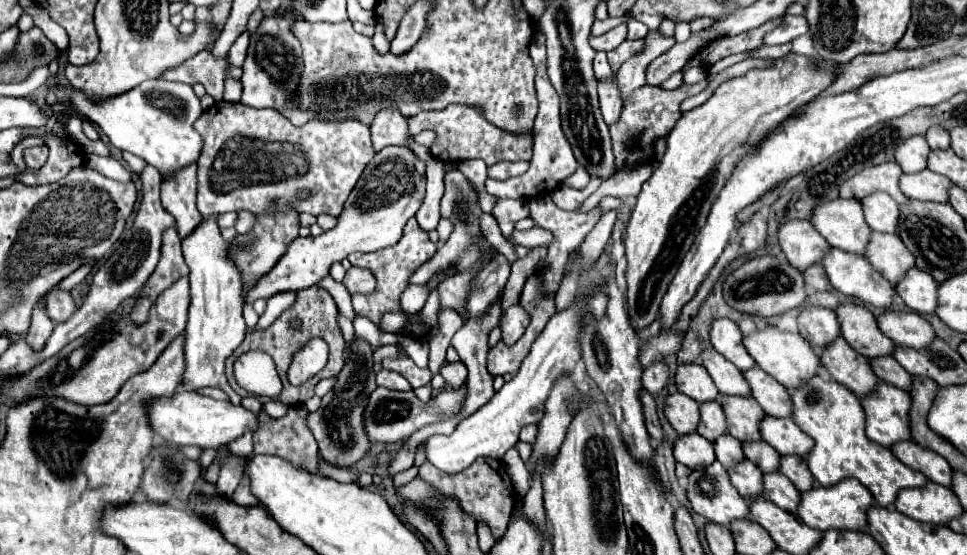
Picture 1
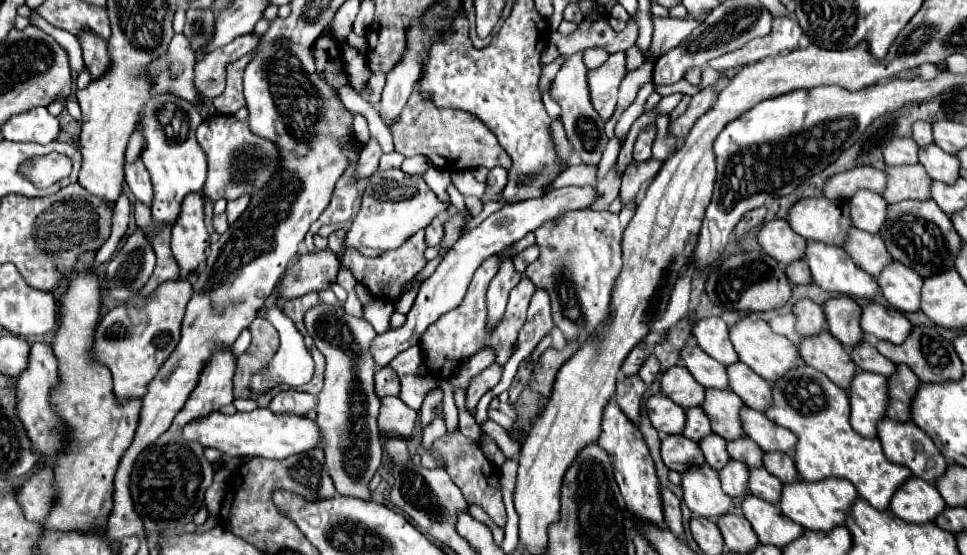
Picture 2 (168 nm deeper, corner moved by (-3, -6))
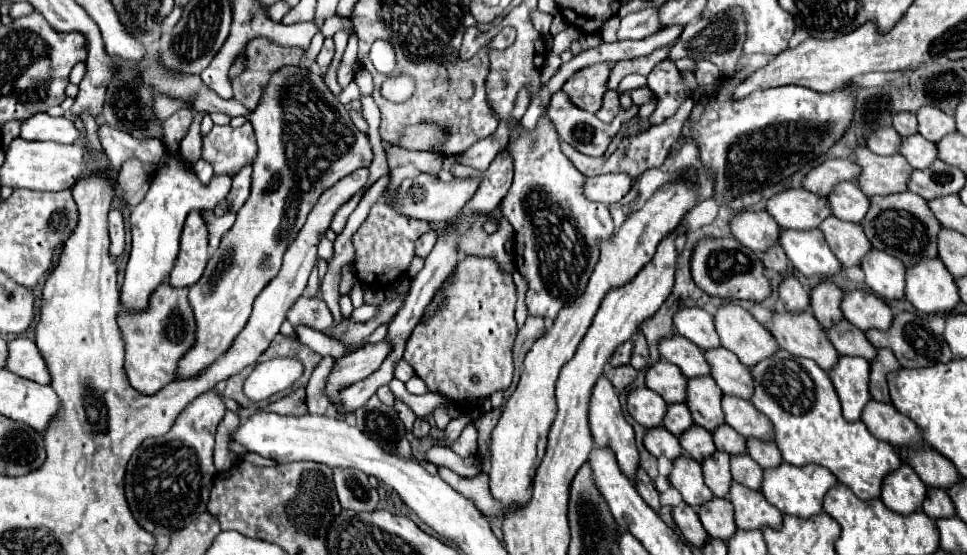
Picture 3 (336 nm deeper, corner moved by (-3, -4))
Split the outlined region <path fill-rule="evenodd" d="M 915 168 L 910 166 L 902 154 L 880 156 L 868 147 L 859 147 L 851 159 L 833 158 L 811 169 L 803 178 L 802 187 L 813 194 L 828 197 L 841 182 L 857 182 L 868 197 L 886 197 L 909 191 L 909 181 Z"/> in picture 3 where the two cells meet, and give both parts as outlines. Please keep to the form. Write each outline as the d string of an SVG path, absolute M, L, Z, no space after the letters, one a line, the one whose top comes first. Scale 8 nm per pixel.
M859 147L852 159L862 168L857 185L861 185L868 197L886 197L909 191L909 181L915 168L902 154L880 156L868 147Z
M833 158L811 169L803 178L802 187L813 194L828 197L841 182L857 182L862 168L853 159Z

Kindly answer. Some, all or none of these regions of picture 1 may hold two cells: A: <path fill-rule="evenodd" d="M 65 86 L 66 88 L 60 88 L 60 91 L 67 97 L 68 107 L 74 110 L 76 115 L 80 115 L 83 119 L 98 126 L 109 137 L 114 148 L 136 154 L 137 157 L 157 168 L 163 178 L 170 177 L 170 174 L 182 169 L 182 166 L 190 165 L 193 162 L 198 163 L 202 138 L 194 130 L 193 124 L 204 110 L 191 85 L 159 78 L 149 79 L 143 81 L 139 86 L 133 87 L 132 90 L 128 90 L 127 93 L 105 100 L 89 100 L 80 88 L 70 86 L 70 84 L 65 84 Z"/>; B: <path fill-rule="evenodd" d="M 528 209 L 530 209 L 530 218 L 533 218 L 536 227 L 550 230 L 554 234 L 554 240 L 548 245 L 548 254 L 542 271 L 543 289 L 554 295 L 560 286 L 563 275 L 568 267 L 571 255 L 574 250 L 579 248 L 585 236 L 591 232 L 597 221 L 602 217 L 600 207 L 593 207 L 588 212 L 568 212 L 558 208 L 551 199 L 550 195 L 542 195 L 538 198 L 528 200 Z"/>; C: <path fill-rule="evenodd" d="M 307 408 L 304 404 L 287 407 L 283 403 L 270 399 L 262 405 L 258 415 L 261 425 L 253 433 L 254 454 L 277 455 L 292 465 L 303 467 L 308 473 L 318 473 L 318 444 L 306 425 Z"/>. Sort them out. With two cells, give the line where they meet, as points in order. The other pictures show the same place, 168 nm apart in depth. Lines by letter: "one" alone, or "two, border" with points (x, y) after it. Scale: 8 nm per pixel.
A: one
B: one
C: two, border (288, 407), (285, 413), (278, 418), (272, 417), (264, 409), (261, 409)

